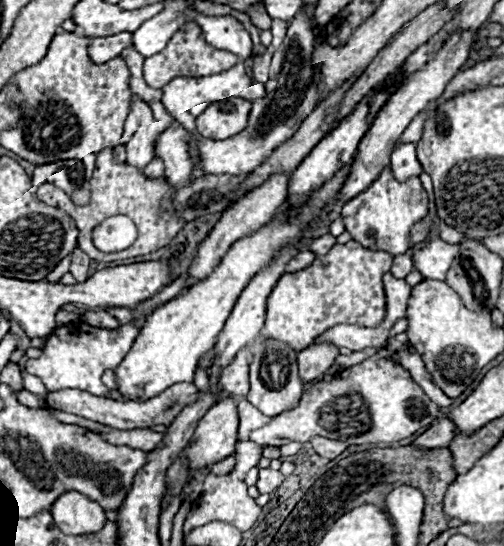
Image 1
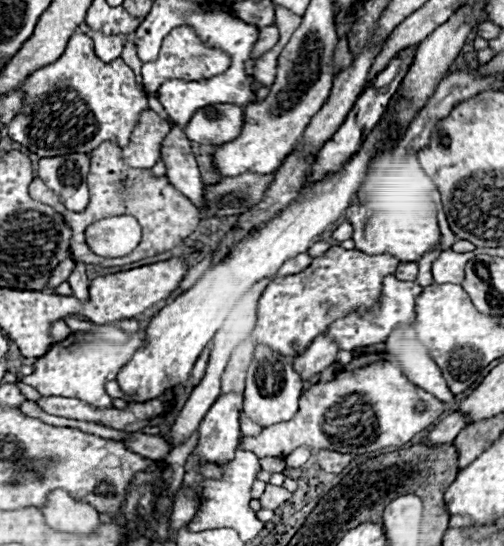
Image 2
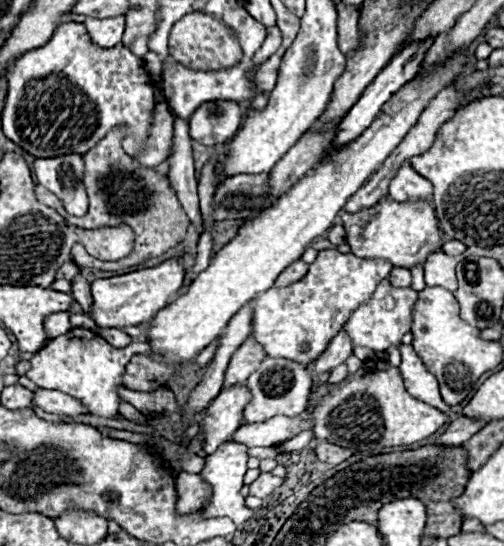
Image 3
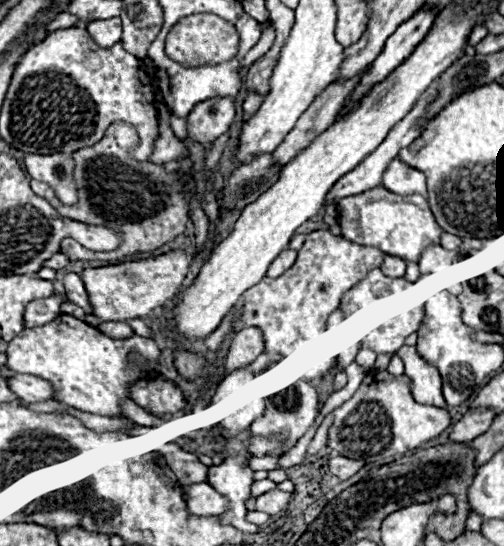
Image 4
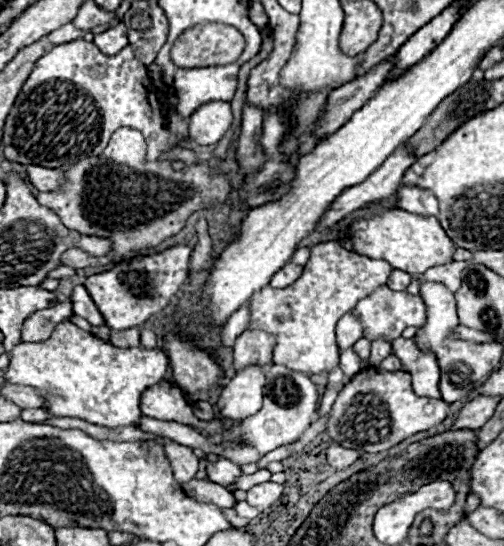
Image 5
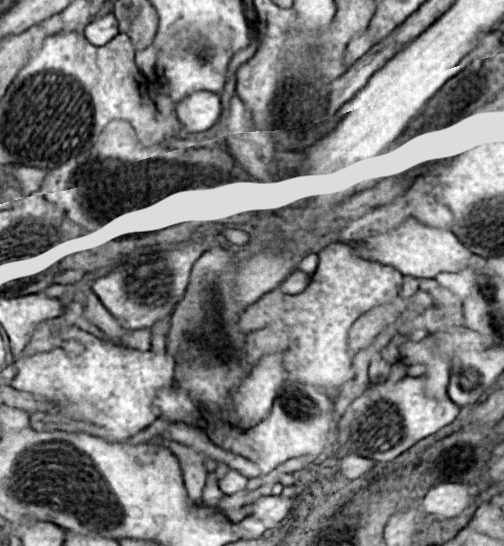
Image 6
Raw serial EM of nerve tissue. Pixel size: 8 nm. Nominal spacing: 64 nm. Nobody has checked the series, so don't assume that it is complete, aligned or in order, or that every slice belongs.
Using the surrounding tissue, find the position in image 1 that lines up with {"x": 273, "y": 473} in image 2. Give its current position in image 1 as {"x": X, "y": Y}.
{"x": 269, "y": 460}

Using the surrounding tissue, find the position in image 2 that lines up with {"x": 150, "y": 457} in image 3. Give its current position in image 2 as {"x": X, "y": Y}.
{"x": 150, "y": 459}

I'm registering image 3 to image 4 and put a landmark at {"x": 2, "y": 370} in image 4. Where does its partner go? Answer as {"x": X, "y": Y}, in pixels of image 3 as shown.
{"x": 17, "y": 383}

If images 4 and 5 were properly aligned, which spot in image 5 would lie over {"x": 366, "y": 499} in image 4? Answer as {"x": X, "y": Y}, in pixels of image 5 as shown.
{"x": 360, "y": 488}

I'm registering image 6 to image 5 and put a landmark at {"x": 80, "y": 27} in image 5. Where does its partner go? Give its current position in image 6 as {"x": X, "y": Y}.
{"x": 70, "y": 17}

